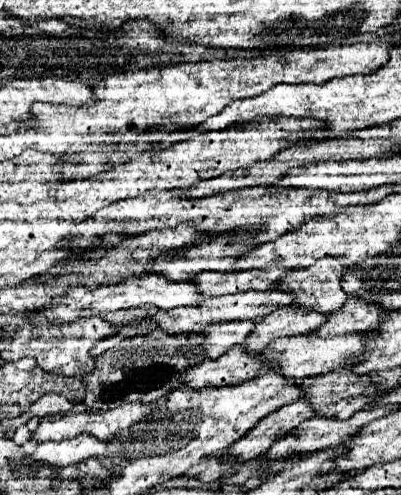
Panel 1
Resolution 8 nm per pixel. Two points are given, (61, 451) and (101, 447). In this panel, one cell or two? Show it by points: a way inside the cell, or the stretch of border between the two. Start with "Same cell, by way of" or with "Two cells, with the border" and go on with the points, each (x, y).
Same cell, by way of (81, 449)

